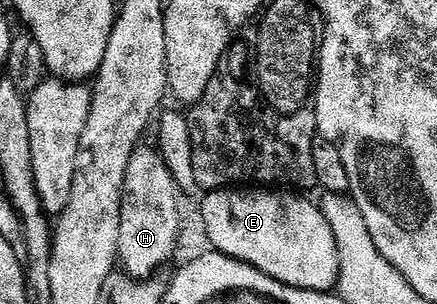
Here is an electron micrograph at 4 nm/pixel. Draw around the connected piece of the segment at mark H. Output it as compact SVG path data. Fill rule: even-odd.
M140 148L133 153L120 193L116 256L119 269L127 277L137 280L151 279L155 275L152 273L175 252L176 241L180 238L176 182L161 155L155 149L152 150Z

